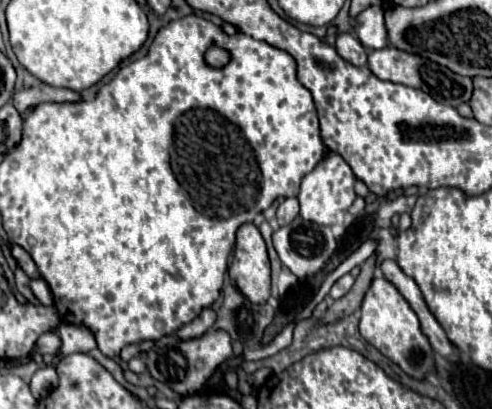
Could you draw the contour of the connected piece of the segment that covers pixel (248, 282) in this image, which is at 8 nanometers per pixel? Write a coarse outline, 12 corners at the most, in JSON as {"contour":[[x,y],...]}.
{"contour":[[255,224],[237,230],[229,276],[245,298],[271,294],[267,246]]}

